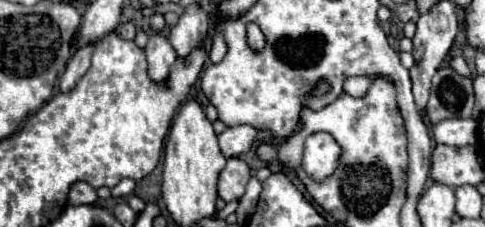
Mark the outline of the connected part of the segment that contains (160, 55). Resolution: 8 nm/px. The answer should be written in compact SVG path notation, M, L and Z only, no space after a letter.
M159 33L151 35L149 41L147 41L147 47L145 47L145 53L147 53L147 61L149 61L151 79L163 81L169 75L169 69L171 69L175 57L177 57L169 39L159 35Z

